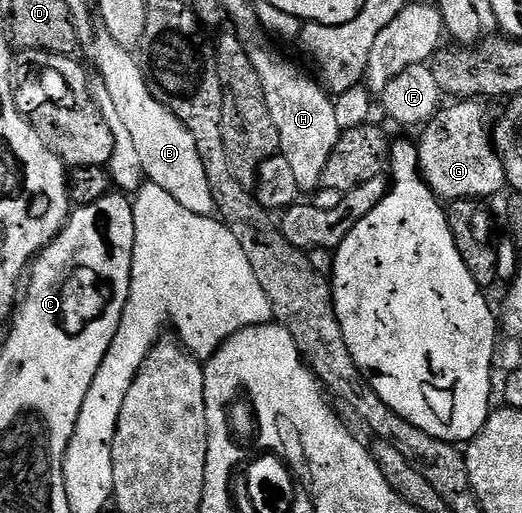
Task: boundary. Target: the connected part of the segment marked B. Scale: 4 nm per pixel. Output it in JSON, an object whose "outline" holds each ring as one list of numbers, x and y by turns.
{"outline":[[105,29,99,30,99,35,96,35,93,36,94,59,98,62,100,81,108,89,108,97,112,97,112,105,116,105,117,122,128,129,132,142,136,144,140,165,144,165,147,180,160,185,164,193,172,193,172,197,176,197,184,209,197,215,213,216,216,208,212,189,208,186,208,173,204,173,204,161,200,161,200,149,196,149,192,133,156,99,135,52,112,41]]}

